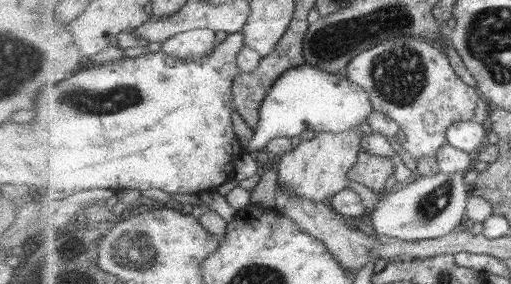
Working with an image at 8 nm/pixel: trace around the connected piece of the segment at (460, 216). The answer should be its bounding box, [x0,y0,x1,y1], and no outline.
[371,171,470,241]

